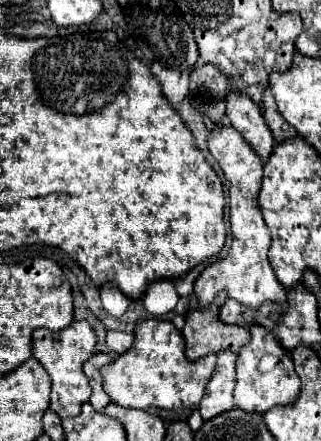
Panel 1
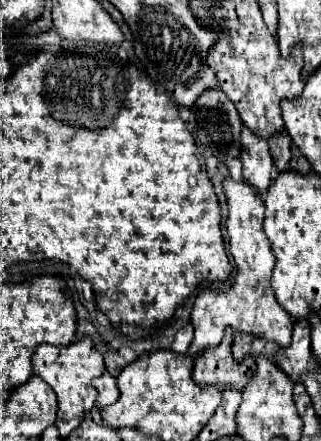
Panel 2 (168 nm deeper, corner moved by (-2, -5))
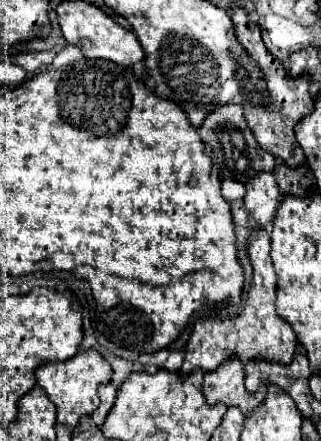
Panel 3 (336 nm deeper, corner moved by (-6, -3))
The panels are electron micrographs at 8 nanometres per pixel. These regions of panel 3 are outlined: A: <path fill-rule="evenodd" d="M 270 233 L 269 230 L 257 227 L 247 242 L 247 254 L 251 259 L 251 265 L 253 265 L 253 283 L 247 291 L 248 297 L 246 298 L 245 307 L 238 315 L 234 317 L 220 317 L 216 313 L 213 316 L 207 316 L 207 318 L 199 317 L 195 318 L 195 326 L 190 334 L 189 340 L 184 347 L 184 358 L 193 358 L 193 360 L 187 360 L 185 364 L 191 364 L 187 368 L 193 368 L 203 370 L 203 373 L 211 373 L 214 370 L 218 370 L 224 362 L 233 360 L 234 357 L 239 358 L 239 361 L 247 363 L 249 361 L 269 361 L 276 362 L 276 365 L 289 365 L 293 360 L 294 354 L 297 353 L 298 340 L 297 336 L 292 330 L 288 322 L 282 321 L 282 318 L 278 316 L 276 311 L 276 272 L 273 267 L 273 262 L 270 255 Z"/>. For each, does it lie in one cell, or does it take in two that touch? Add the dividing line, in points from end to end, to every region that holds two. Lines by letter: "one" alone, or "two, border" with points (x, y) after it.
A: one

